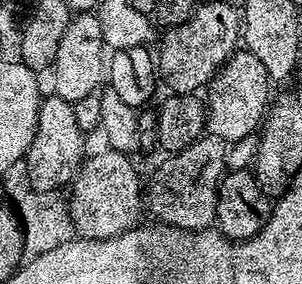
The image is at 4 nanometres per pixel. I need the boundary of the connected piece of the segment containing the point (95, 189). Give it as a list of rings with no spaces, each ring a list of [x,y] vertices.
[[[111,148],[100,150],[101,158],[92,159],[76,184],[73,213],[77,226],[85,236],[96,235],[102,240],[118,236],[141,225],[140,210],[145,209],[146,194],[142,189],[142,178],[129,155]]]

